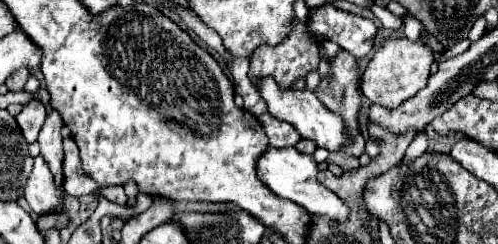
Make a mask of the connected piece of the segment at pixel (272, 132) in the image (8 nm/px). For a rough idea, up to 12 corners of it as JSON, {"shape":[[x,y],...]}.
{"shape":[[269,113],[259,121],[271,147],[291,147],[301,139],[291,123]]}

